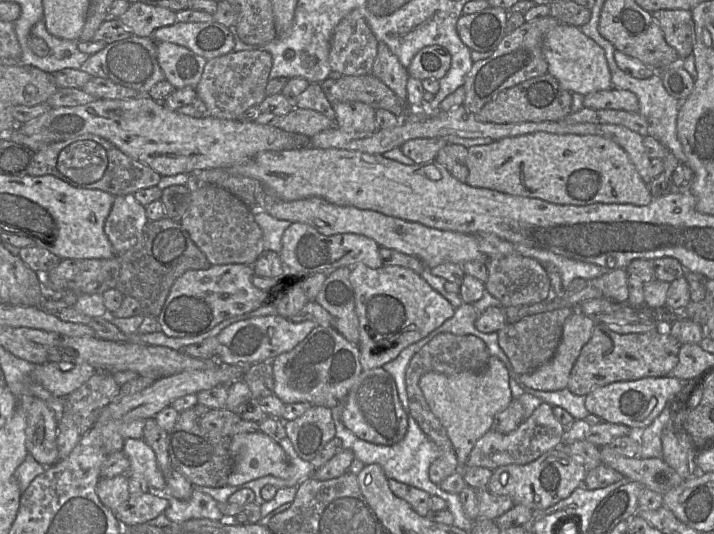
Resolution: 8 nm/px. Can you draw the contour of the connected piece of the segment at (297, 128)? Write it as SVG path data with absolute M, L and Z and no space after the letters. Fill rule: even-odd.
M295 107L288 114L280 117L276 127L311 138L315 134L334 126L335 123L320 112Z

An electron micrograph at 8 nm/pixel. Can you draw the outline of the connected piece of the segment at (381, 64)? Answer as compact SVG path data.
M383 42L378 43L377 56L371 73L385 83L397 97L407 102L407 80L409 78L407 68Z

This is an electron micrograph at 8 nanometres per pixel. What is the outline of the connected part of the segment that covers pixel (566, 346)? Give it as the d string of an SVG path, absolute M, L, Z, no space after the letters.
M576 309L564 322L554 357L532 373L518 375L521 385L541 391L558 391L568 387L571 370L581 349L590 340L595 324Z

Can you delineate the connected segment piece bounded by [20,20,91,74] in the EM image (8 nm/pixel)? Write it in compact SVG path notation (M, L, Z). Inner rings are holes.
M44 20L37 22L32 27L31 35L43 39L50 51L47 56L37 57L29 45L23 45L20 60L24 65L31 65L53 74L65 68L80 69L82 64L91 56L79 50L78 43L80 40L65 40L51 35ZM29 51L34 58L30 58Z

